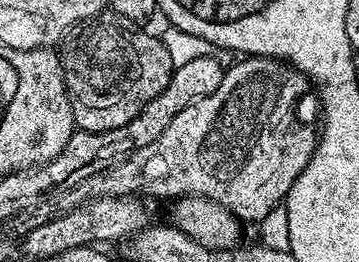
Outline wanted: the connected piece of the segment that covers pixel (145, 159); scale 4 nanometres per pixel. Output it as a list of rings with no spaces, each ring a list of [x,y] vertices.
[[[244,56],[224,72],[221,87],[217,87],[213,95],[202,97],[200,101],[185,107],[185,111],[181,111],[181,115],[177,115],[177,119],[173,119],[165,131],[161,131],[161,139],[153,139],[149,147],[141,147],[141,151],[126,161],[97,175],[89,175],[89,179],[77,183],[77,187],[53,199],[45,199],[47,209],[35,209],[35,221],[49,223],[57,219],[57,215],[65,215],[93,199],[132,195],[144,199],[204,197],[225,207],[242,222],[263,221],[278,205],[280,208],[286,202],[293,183],[297,183],[297,175],[305,171],[315,153],[316,121],[321,105],[316,94],[307,93],[307,89],[309,90],[309,82],[306,75],[288,62],[279,61],[276,57]]]

